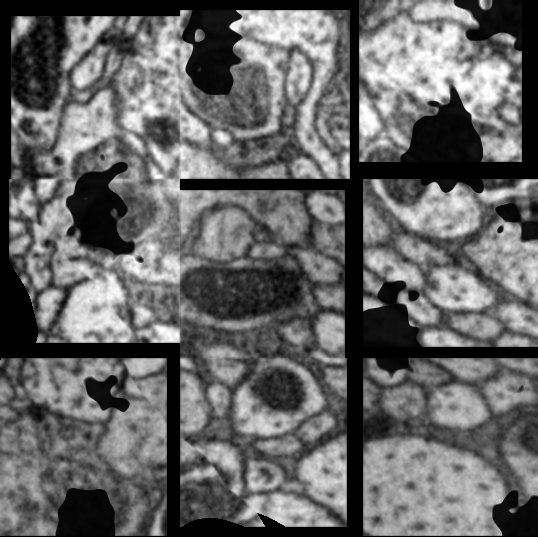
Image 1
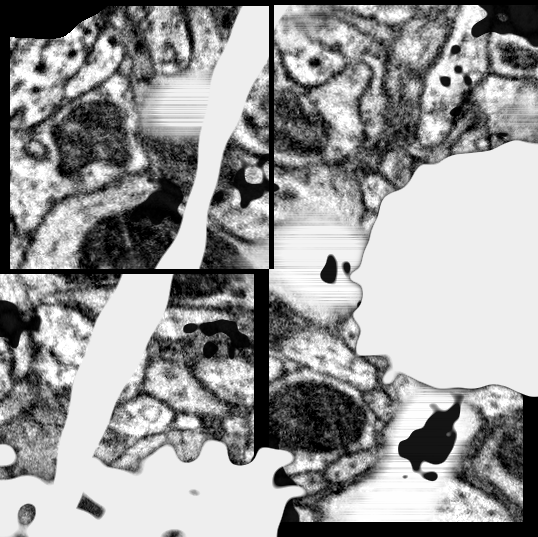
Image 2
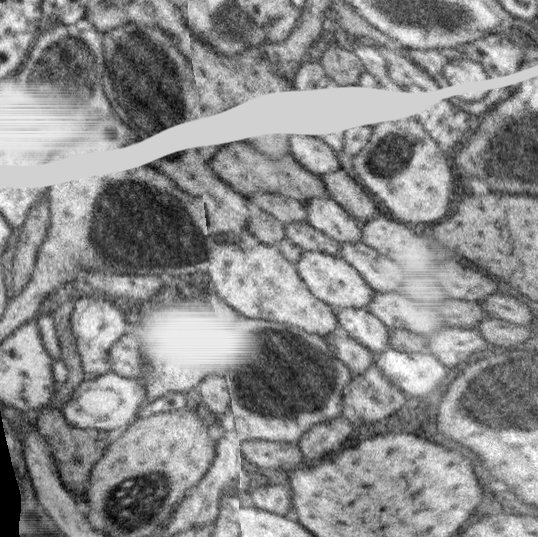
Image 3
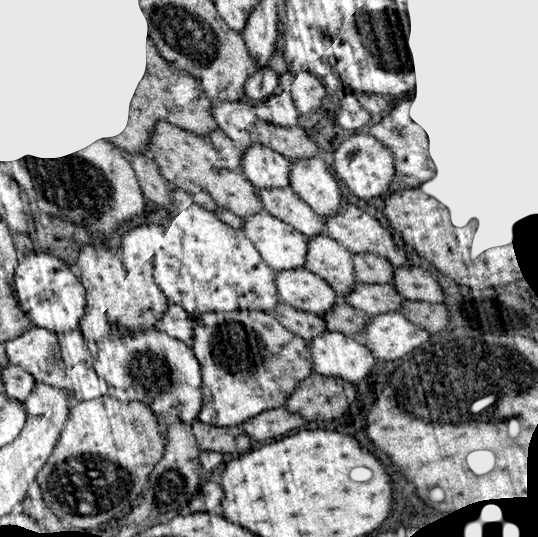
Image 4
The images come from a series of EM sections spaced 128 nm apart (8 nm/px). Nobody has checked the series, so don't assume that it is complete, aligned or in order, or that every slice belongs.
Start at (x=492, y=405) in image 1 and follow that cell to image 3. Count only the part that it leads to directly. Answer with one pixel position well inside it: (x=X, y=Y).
(x=451, y=346)

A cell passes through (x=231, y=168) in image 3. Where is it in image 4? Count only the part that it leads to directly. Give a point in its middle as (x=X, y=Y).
(x=188, y=162)

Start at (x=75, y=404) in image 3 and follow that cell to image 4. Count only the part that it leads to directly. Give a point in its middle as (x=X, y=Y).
(x=6, y=416)

